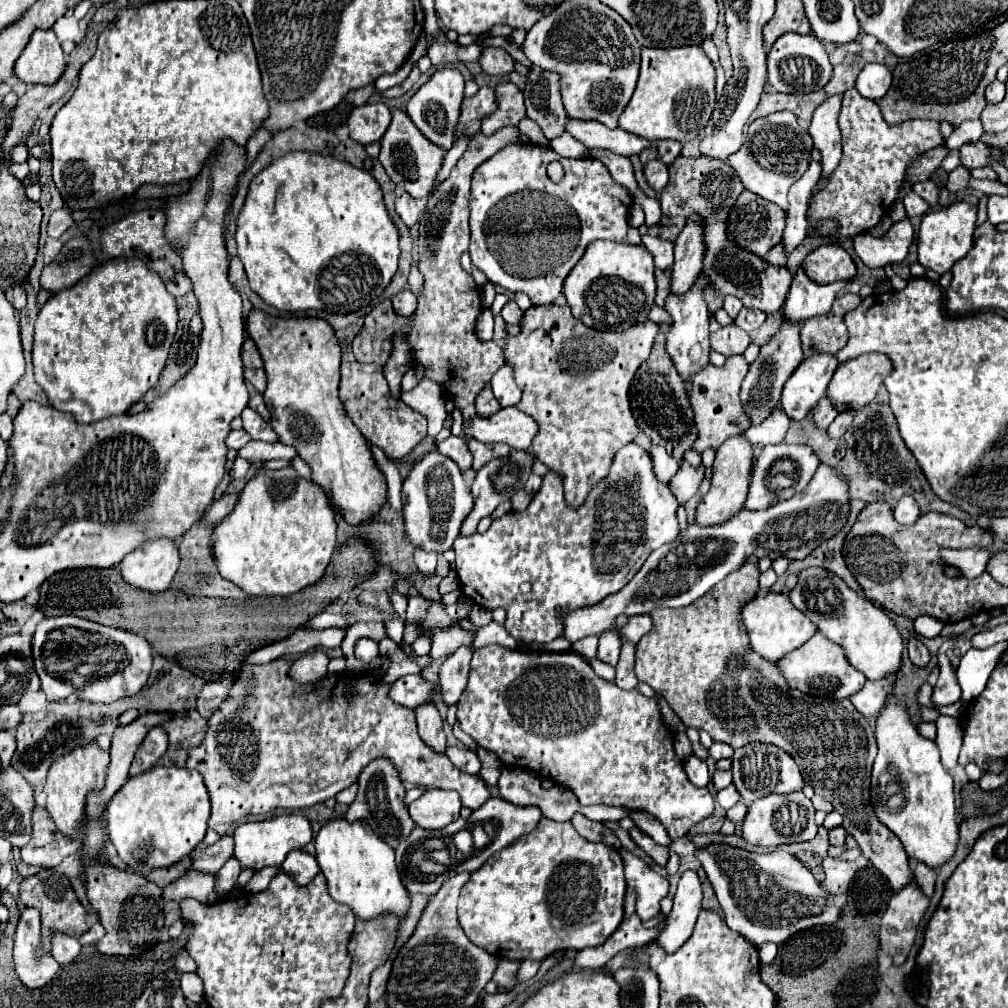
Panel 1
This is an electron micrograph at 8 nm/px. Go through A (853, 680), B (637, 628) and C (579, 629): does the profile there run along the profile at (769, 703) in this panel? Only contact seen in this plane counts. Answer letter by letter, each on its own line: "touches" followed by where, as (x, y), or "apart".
A: touches (805, 692)
B: touches (649, 630)
C: touches (709, 590)

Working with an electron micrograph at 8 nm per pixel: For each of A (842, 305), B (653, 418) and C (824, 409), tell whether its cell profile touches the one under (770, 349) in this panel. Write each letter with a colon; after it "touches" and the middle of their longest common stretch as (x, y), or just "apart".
A: touches (800, 342)
B: apart
C: apart

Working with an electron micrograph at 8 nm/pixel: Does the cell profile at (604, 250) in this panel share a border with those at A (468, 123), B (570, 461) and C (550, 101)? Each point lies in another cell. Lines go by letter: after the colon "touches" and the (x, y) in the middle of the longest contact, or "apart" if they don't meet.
A: apart
B: touches (599, 330)
C: apart

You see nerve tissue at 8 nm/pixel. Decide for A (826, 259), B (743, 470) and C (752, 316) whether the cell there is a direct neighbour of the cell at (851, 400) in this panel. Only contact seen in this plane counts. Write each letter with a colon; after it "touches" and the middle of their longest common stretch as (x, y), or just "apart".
A: apart
B: apart
C: apart

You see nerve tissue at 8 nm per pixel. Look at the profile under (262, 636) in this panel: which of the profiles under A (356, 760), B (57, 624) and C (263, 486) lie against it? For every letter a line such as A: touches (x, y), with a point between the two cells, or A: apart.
A: touches (237, 671)
B: touches (107, 625)
C: touches (299, 590)

